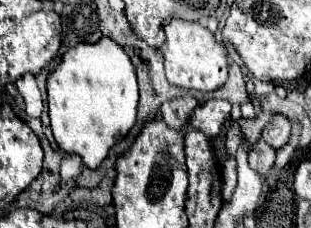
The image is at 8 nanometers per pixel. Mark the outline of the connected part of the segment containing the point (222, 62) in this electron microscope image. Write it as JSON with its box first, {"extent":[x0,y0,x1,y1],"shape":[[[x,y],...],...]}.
{"extent":[162,19,228,93],"shape":[[[172,19],[164,31],[166,31],[166,43],[162,51],[166,59],[166,77],[170,85],[196,89],[204,93],[216,91],[218,87],[224,85],[228,77],[228,51],[214,39],[214,35],[206,27],[202,27],[200,23]]]}

